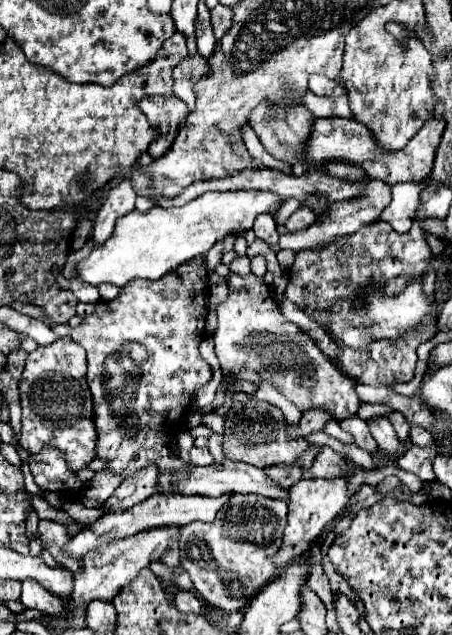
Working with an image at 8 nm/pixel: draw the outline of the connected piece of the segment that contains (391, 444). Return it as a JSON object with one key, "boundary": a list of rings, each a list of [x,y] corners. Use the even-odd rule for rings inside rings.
{"boundary":[[[379,419],[377,423],[369,423],[369,427],[371,427],[371,435],[375,437],[381,451],[397,453],[401,449],[401,441],[397,439],[397,435],[387,419]]]}

